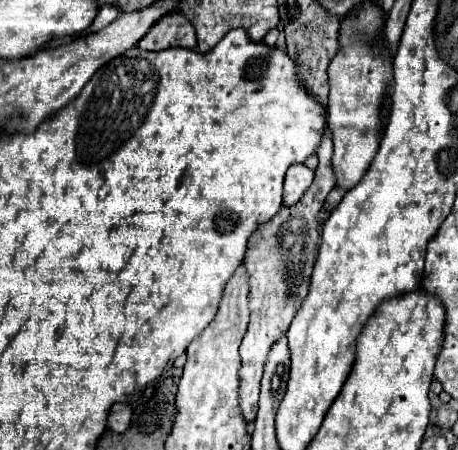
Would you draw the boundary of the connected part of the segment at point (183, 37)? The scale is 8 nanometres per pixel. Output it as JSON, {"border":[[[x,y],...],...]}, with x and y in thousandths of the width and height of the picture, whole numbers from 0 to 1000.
{"border":[[[371,29],[319,73],[301,104],[319,113],[354,113],[371,104],[428,109],[428,73],[419,51],[397,29]]]}

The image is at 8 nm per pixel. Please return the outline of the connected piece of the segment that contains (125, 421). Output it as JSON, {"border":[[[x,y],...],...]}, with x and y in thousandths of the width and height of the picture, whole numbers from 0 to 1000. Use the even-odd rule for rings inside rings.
{"border":[[[253,896],[236,918],[236,953],[253,958],[253,962],[271,962],[284,949],[284,931],[288,931],[284,900]]]}

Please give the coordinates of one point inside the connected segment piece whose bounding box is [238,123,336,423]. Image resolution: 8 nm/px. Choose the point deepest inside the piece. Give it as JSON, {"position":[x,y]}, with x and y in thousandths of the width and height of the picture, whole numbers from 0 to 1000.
{"position":[614,562]}

